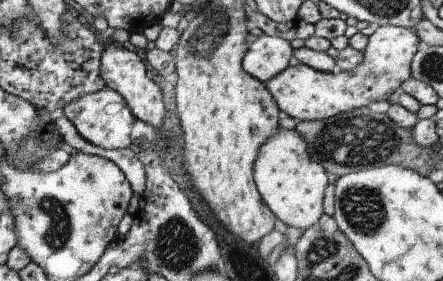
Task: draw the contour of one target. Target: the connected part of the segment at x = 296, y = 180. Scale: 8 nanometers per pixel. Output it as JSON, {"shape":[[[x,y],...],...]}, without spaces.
{"shape":[[[280,128],[259,147],[253,163],[253,178],[265,204],[287,226],[307,230],[323,214],[322,199],[328,183],[327,171],[311,159],[306,140],[296,129]]]}

